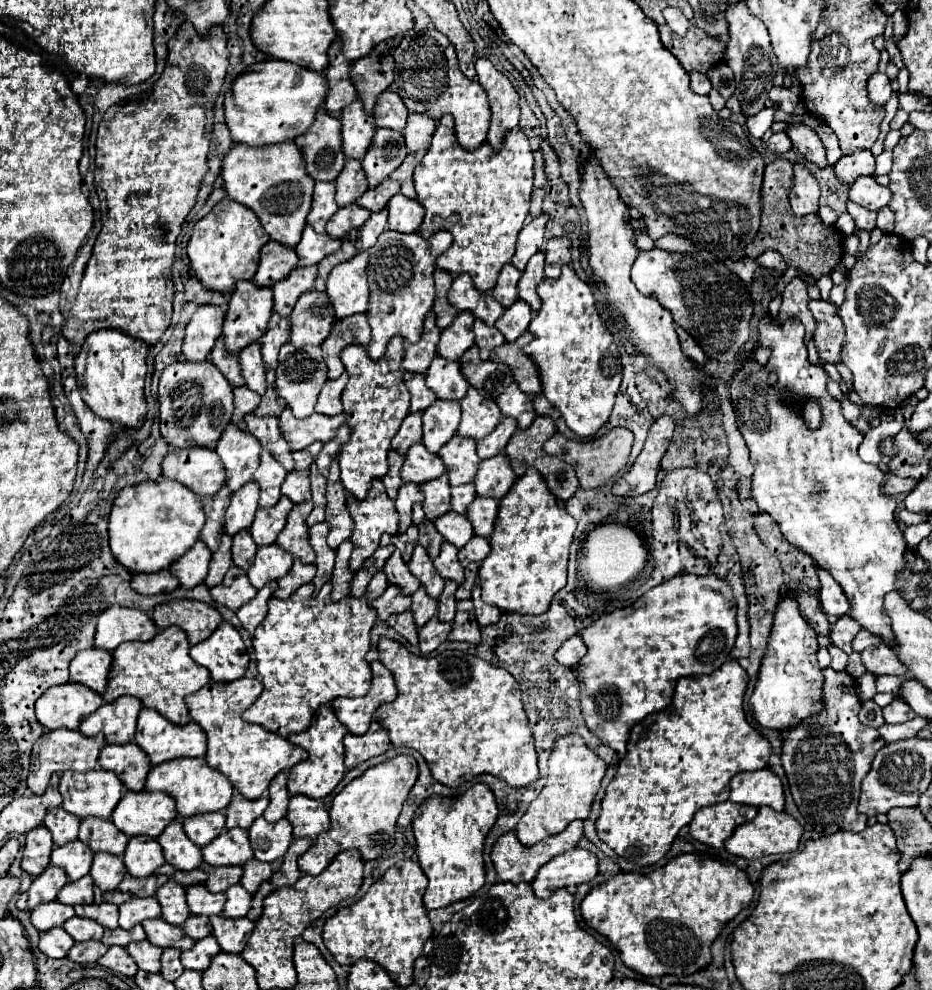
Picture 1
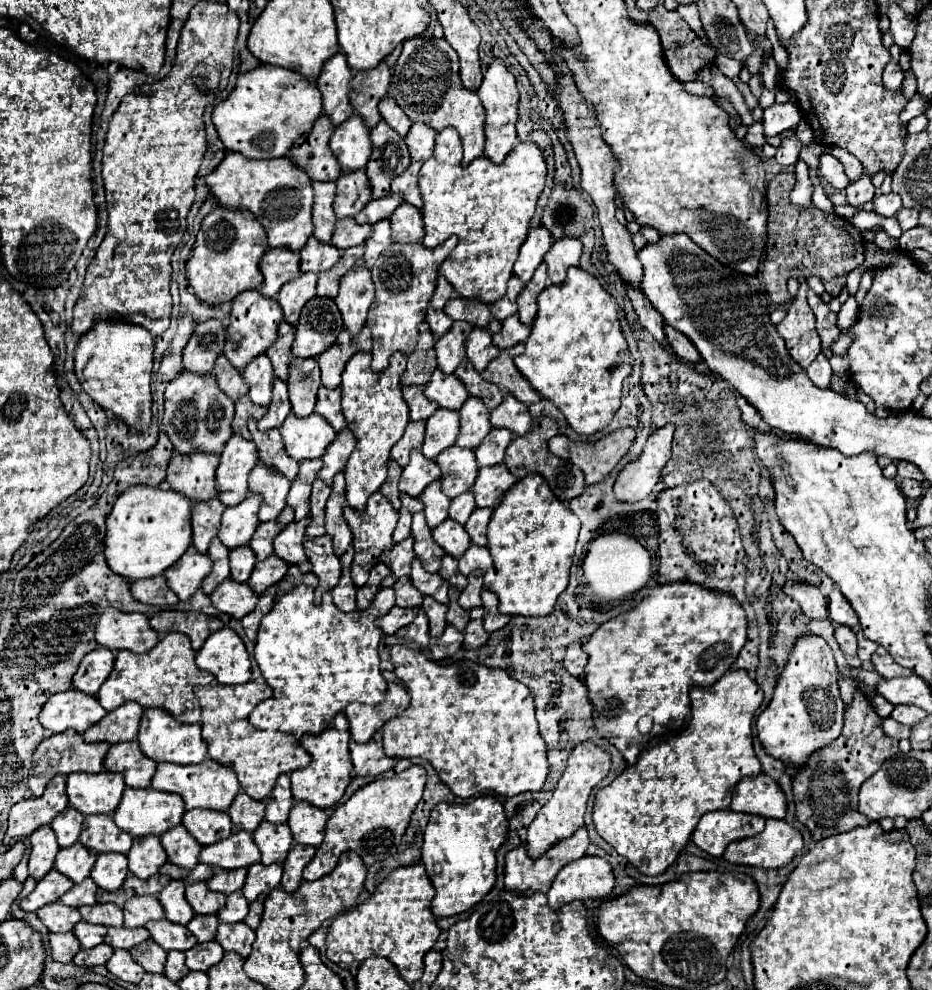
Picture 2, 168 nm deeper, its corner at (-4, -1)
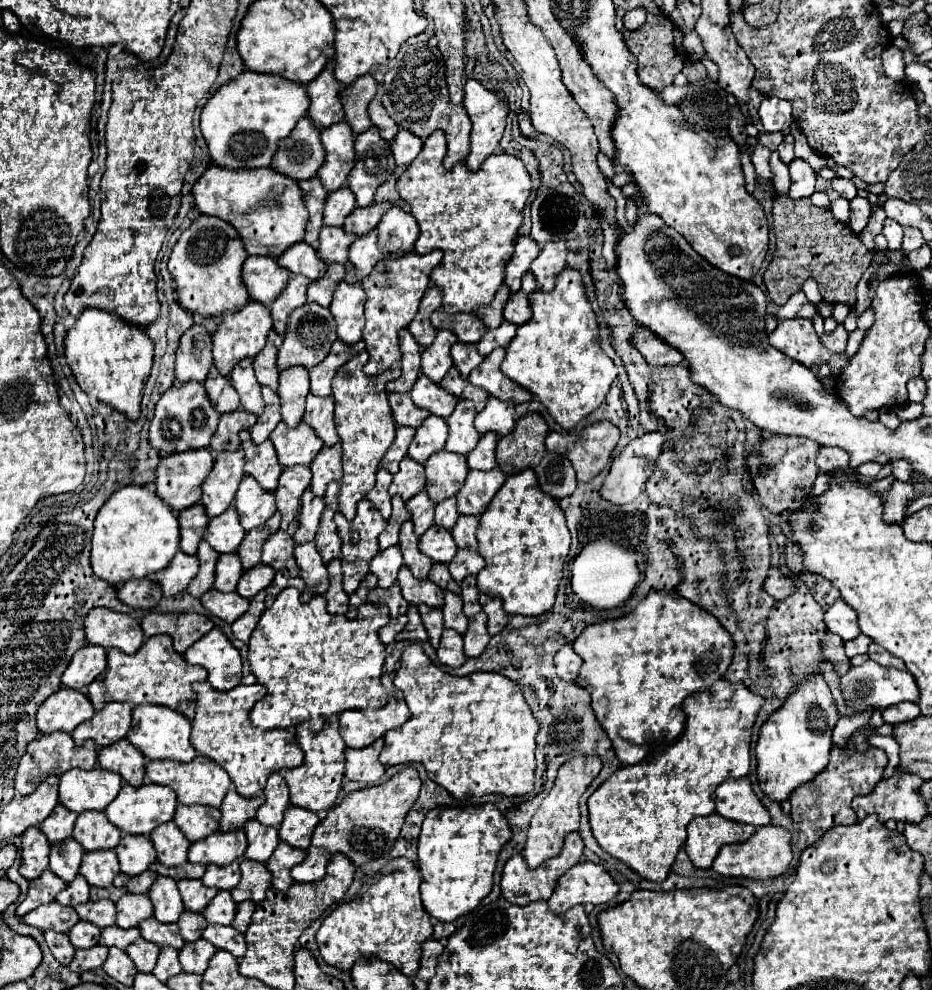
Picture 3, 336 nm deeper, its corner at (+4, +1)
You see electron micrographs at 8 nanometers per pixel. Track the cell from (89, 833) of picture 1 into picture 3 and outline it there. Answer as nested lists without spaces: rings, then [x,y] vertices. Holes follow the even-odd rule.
[[[104,812],[80,814],[74,824],[74,838],[82,844],[86,852],[94,850],[114,850],[120,842],[122,832],[108,822]]]

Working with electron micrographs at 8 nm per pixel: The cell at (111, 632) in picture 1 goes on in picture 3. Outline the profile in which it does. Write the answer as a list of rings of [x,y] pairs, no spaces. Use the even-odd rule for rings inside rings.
[[[92,608],[84,626],[86,640],[102,648],[120,648],[126,654],[134,654],[144,642],[144,632],[132,616],[106,608]]]

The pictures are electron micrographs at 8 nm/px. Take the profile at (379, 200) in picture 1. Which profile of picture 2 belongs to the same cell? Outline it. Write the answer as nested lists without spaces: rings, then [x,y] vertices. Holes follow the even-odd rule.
[[[388,194],[386,198],[376,198],[366,204],[366,208],[356,216],[356,222],[374,224],[388,218],[402,204],[402,194]]]

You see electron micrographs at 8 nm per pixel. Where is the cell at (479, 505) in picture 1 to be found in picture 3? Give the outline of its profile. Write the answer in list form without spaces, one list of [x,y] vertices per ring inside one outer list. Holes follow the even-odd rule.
[[[460,516],[456,526],[450,530],[456,546],[458,548],[468,548],[468,550],[478,550],[476,528],[478,528],[478,518],[476,516]]]

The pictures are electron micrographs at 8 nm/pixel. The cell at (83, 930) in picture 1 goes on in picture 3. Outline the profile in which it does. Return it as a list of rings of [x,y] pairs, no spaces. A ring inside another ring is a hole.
[[[78,922],[70,932],[70,942],[74,948],[90,948],[90,946],[96,946],[98,944],[98,938],[100,938],[100,928],[90,924],[90,922]]]

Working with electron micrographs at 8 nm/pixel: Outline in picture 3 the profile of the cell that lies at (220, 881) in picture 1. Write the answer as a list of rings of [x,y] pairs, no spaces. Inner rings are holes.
[[[238,860],[228,864],[228,866],[216,866],[210,864],[206,866],[206,874],[202,876],[202,882],[206,886],[214,886],[218,890],[232,890],[240,882],[240,868]]]

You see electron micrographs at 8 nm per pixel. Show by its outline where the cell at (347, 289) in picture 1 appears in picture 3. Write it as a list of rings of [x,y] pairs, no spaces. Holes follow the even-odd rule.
[[[338,284],[330,304],[330,312],[338,324],[338,340],[348,346],[356,344],[362,338],[364,302],[366,294],[360,284]]]

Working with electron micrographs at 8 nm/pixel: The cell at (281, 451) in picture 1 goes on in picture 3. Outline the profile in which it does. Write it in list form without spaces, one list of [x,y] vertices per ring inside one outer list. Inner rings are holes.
[[[242,430],[240,442],[242,442],[244,458],[246,458],[244,472],[248,476],[256,478],[264,490],[272,492],[278,486],[278,478],[284,468],[278,464],[278,456],[276,456],[270,440],[262,442],[262,444],[254,444],[250,438],[250,432]]]

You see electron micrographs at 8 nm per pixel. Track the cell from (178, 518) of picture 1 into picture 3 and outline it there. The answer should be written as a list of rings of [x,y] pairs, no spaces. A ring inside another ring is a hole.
[[[124,486],[100,508],[92,534],[92,570],[112,586],[122,586],[134,578],[146,578],[166,564],[180,550],[178,518],[170,506],[144,486]]]

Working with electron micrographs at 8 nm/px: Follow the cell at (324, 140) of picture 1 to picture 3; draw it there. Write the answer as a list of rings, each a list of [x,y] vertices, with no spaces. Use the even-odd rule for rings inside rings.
[[[308,116],[300,118],[288,140],[282,140],[270,168],[292,178],[310,180],[324,164],[324,148],[320,144],[320,130],[316,130]]]

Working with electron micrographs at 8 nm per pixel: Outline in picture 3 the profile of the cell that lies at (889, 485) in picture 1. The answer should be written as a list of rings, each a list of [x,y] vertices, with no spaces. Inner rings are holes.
[[[894,480],[888,498],[884,502],[884,518],[888,524],[900,524],[906,518],[906,506],[914,500],[914,490],[910,482]]]

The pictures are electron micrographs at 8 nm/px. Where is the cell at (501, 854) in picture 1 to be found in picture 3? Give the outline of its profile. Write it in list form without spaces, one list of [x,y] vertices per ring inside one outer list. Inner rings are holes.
[[[570,832],[570,834],[566,836],[562,854],[560,854],[558,858],[554,858],[554,860],[548,860],[546,864],[542,864],[542,866],[536,868],[536,870],[530,870],[528,864],[524,862],[524,858],[522,858],[520,854],[512,856],[512,858],[506,862],[504,872],[502,872],[502,882],[500,882],[500,886],[502,886],[502,896],[504,896],[506,900],[510,900],[512,904],[518,904],[518,906],[526,906],[526,904],[536,902],[536,900],[548,900],[548,898],[552,896],[554,888],[556,888],[556,878],[560,878],[568,868],[572,868],[572,866],[576,866],[576,864],[580,862],[582,850],[584,850],[584,842],[582,842],[580,834],[578,834],[578,832]]]

